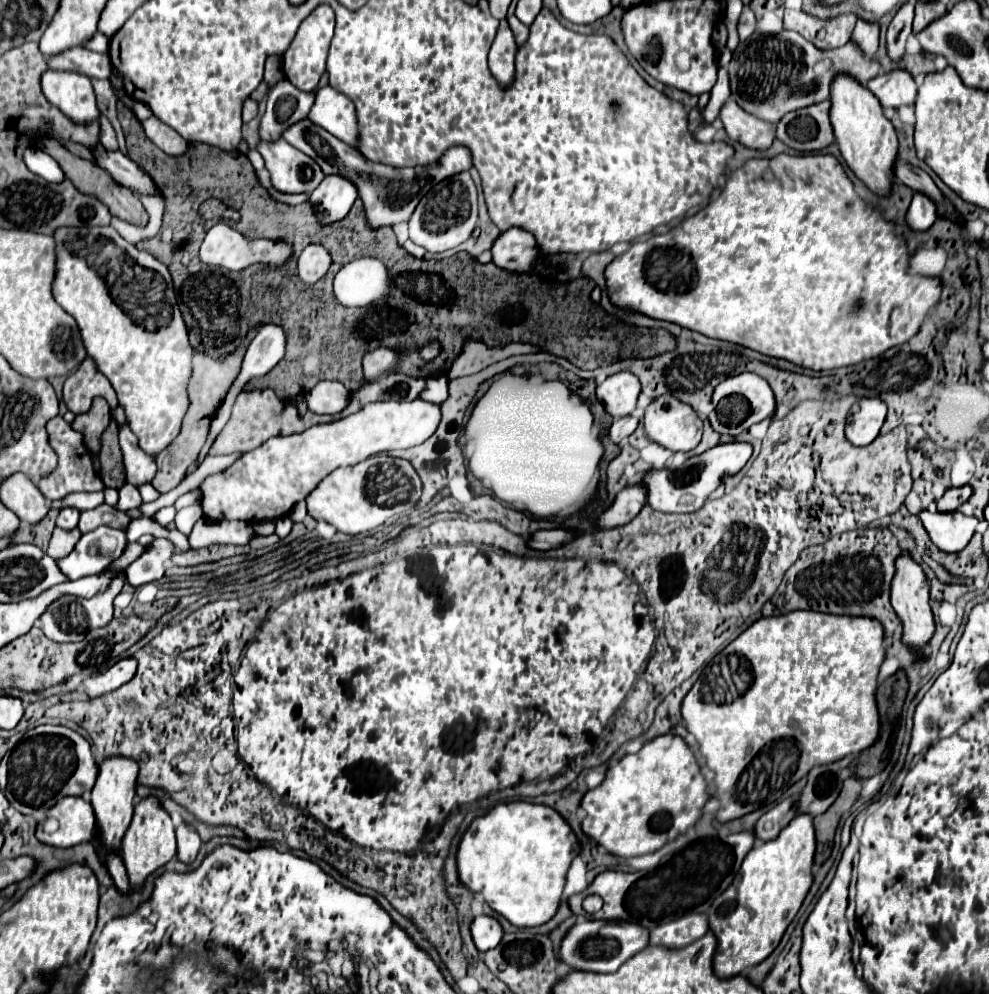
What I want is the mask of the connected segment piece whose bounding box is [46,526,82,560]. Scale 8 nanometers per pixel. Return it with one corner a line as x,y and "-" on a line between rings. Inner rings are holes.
56,526
46,554
52,556
54,560
62,558
64,554
70,554
70,552
72,552
72,546
78,542
80,536
82,536
82,534
80,534
78,528
74,528
74,530
64,530
64,528
58,528
58,526

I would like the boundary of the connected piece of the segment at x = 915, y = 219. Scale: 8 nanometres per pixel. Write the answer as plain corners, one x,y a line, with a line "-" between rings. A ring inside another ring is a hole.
916,192
912,198
908,216
906,216
908,226
914,230
928,230
936,218
938,218
938,214
936,214
934,200
922,192

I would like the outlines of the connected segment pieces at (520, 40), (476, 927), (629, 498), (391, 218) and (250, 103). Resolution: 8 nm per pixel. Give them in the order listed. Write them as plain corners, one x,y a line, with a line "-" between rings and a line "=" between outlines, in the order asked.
512,16
512,18
508,18
508,24
510,24
512,32
514,32
516,44
518,44
518,46
524,46
524,44
526,44
526,40
528,40
528,34
530,34
528,26
518,26
518,24
514,22
514,16
=
478,916
472,922
472,938
480,952
488,952
500,944
504,936
504,930
496,918
490,916
=
642,484
626,486
622,492
618,492
614,504
596,518
594,528
596,530
610,530
616,526
624,526
640,512
640,508
644,504
646,504
644,486
=
308,118
300,120
296,124
292,124
290,128
286,128
282,132
282,138
286,142
290,142
294,148
302,150
304,154
308,154
310,158
314,158
324,174
344,174
346,178
352,178
352,182
356,182
358,188
358,196
364,202
370,226
394,226
402,220
408,220
412,210
416,208
416,204
420,202
420,198
440,180
470,170
472,168
472,152
466,146
452,146
448,148
442,158
438,162
434,162
432,166
414,166
414,168
394,168
394,166
386,166
386,164
378,164
372,162
368,158
362,156
360,150
356,150
354,146
344,144
342,140
338,140
336,136
332,136
330,132
326,132
324,128
312,124
=
248,97
242,108
242,119
244,123
251,121
258,114
258,103

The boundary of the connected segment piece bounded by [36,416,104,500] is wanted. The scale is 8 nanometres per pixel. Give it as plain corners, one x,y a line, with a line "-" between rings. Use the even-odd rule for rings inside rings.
62,416
52,418
46,424
46,430
48,430
48,442
50,442
50,446
54,448
54,452
58,456
58,466
50,474
46,474
46,476
36,480
36,486
44,494
44,498
58,500
58,498
64,498
70,492
96,492
96,490
104,490
104,484
102,484
98,472
94,470
92,456
88,454
88,448
84,444
84,436
80,432
72,430
70,424

